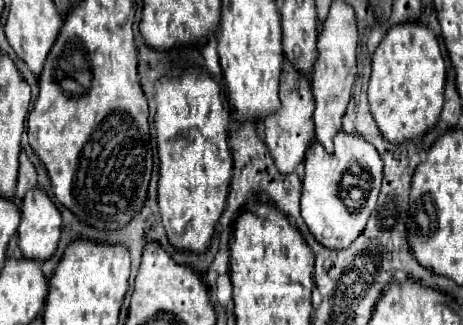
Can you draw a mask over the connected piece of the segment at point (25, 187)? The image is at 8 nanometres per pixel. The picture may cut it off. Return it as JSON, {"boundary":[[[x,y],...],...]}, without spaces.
{"boundary":[[[22,152],[20,154],[20,174],[18,174],[18,186],[16,186],[16,204],[22,202],[24,194],[36,188],[36,170],[32,166],[32,162],[28,160],[28,156]]]}

